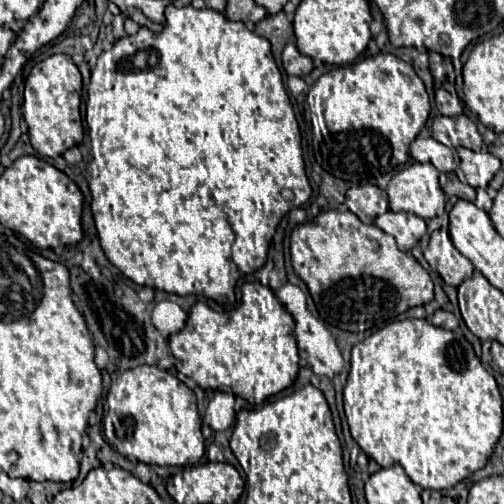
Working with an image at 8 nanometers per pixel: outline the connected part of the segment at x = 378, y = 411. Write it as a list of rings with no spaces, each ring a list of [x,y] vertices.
[[[401,319],[401,321],[387,323],[383,329],[375,331],[373,335],[369,335],[361,343],[357,343],[353,347],[353,353],[351,353],[351,371],[349,371],[349,379],[347,379],[343,397],[345,397],[345,417],[349,421],[351,435],[359,443],[359,447],[371,459],[375,459],[381,467],[391,467],[391,465],[399,463],[405,469],[405,473],[409,475],[409,479],[413,483],[421,485],[423,489],[449,489],[449,487],[455,487],[455,483],[463,481],[473,471],[485,467],[485,463],[489,461],[489,457],[493,453],[495,443],[501,437],[501,429],[503,429],[501,393],[499,393],[499,387],[495,383],[495,377],[481,365],[481,361],[477,359],[471,343],[465,337],[461,337],[461,341],[459,341],[457,333],[435,327],[427,319]]]

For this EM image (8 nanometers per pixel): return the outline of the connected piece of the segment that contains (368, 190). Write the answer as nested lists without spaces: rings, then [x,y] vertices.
[[[361,185],[347,191],[345,205],[353,211],[363,223],[373,223],[375,217],[389,211],[387,193],[377,185]]]

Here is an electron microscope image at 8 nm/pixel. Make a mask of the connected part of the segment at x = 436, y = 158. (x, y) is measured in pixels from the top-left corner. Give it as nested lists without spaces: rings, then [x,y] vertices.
[[[417,137],[411,143],[411,157],[419,163],[431,163],[435,165],[441,173],[453,171],[455,165],[455,153],[451,147],[445,147],[443,143],[435,141],[433,137]]]

